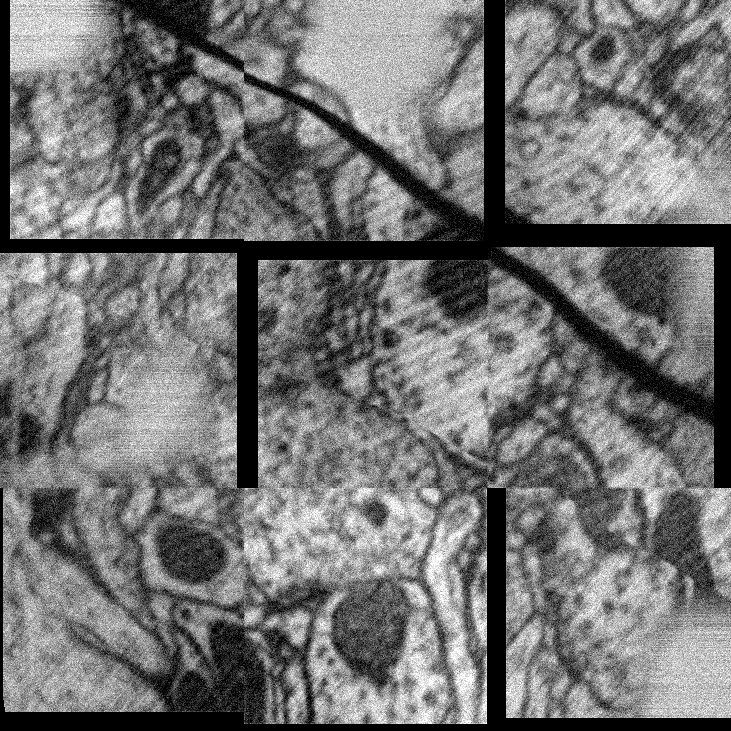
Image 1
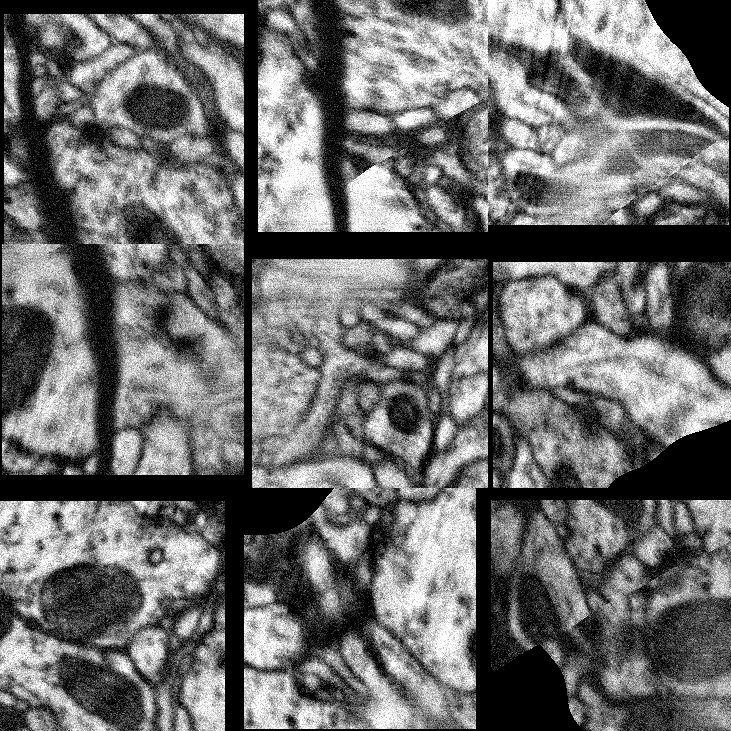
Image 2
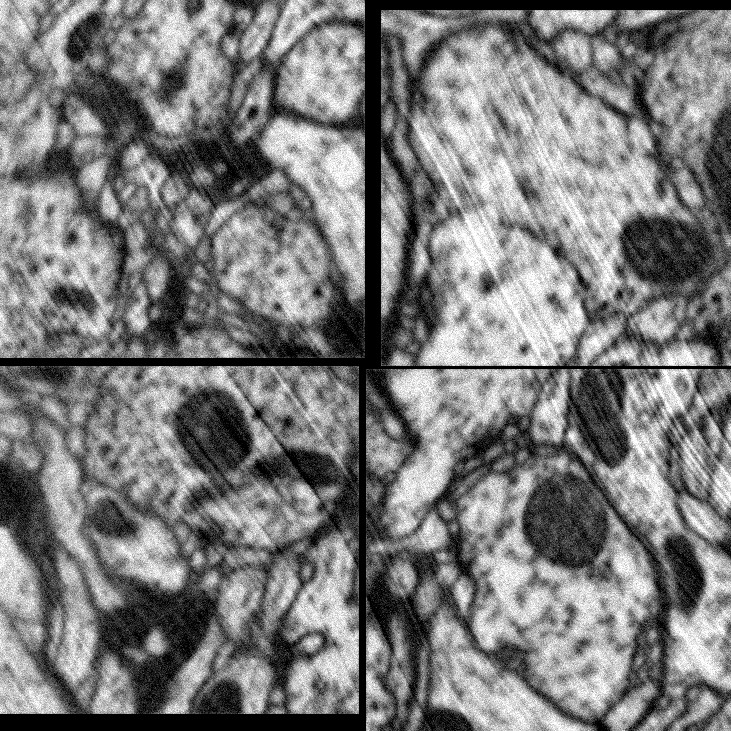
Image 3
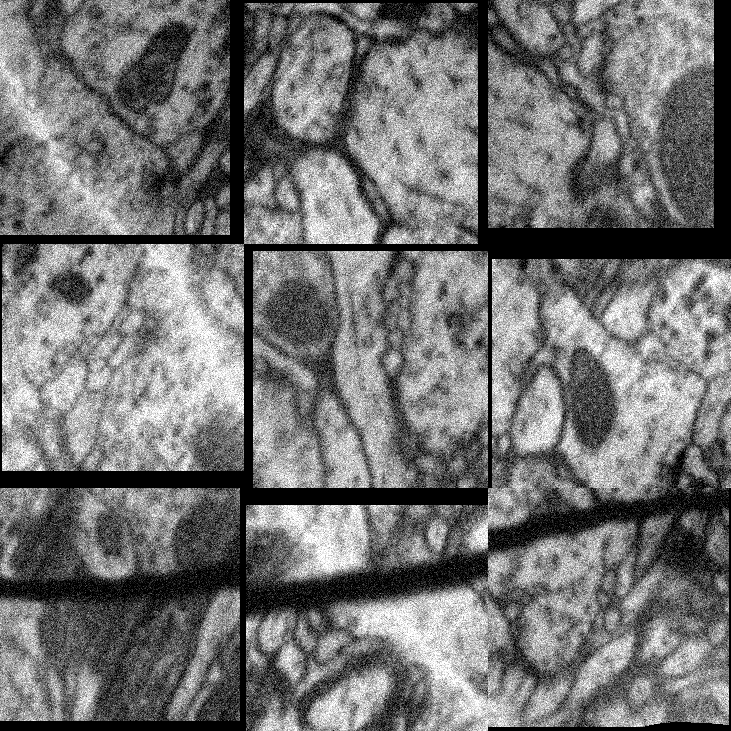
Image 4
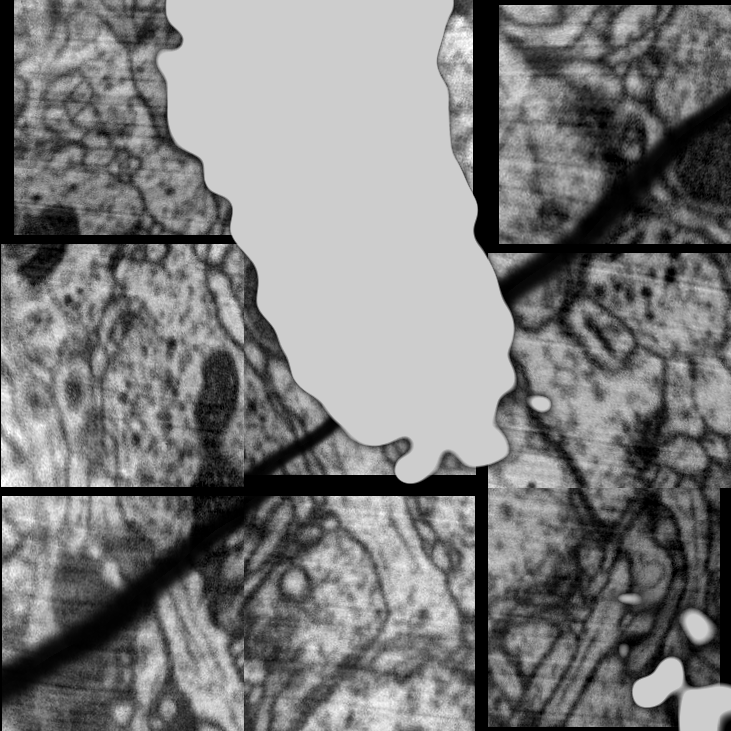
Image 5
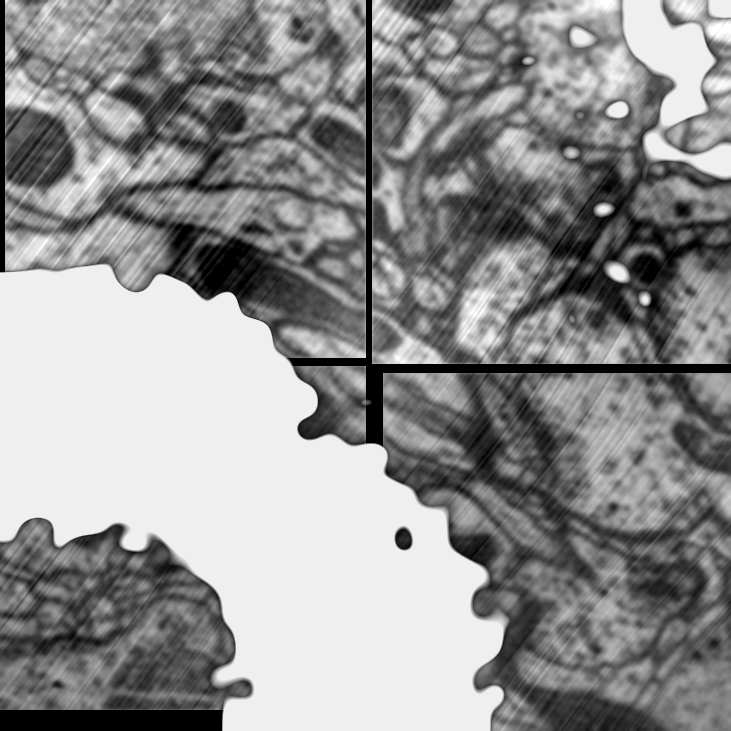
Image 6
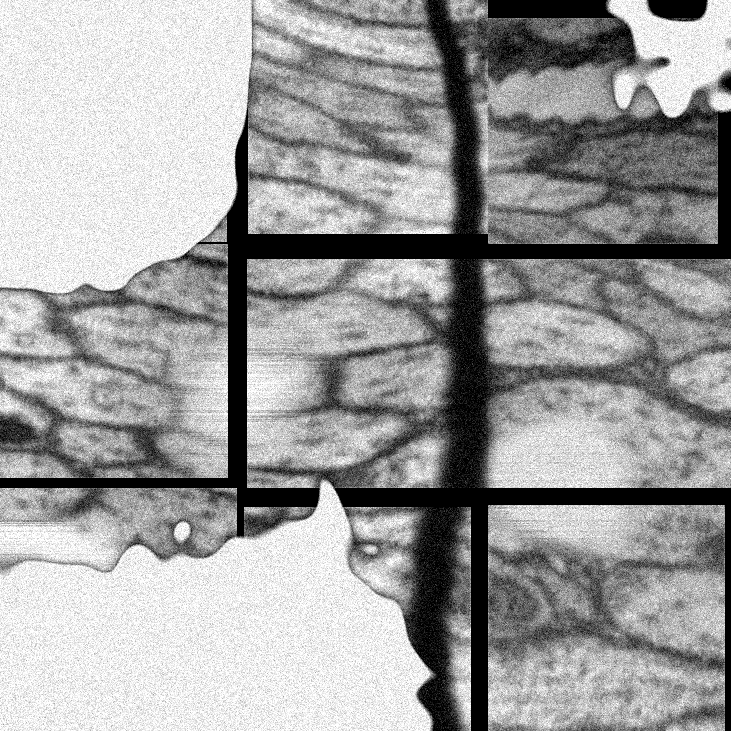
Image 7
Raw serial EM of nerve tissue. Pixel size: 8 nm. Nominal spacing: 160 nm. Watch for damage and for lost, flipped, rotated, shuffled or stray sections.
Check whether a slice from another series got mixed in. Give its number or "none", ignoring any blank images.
7

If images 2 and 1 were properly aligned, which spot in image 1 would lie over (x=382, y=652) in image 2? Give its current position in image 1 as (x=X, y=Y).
(x=459, y=656)

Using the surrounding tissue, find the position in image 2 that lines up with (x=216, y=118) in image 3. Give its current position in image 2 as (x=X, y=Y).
(x=395, y=475)

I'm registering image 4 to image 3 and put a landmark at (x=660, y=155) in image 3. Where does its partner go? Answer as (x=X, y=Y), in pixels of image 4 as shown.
(x=627, y=134)

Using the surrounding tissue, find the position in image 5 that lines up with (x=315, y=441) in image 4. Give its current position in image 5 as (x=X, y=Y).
(x=305, y=424)

